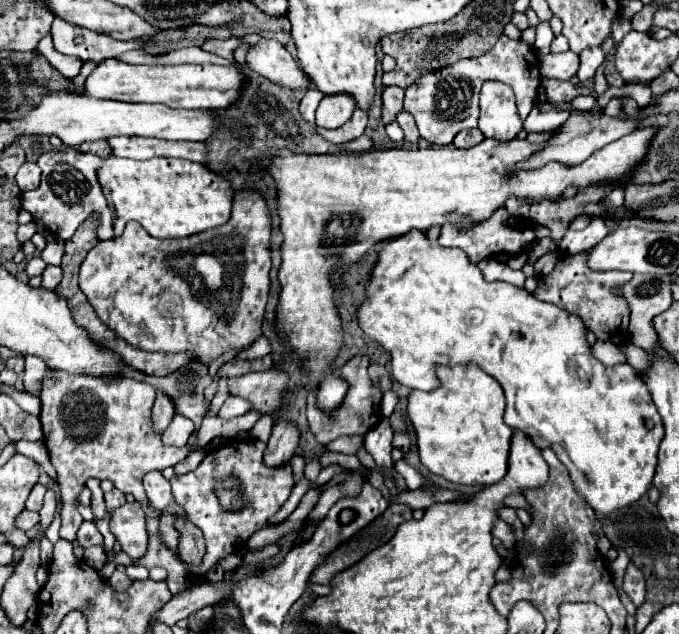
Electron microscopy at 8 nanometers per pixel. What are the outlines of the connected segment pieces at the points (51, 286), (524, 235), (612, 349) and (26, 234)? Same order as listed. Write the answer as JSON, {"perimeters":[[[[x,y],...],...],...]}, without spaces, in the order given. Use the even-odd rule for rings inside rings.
{"perimeters":[[[[47,266],[43,272],[43,288],[47,290],[55,290],[57,284],[61,282],[61,268],[59,266]]],[[[505,208],[495,212],[487,222],[481,222],[479,226],[471,226],[467,230],[455,230],[455,226],[443,226],[441,228],[441,236],[439,236],[439,246],[443,248],[459,248],[467,254],[467,258],[477,264],[483,258],[491,258],[497,254],[517,254],[521,250],[525,250],[529,244],[535,242],[535,232],[533,228],[527,224],[523,218],[515,218],[511,216]]],[[[595,342],[595,346],[591,348],[593,356],[603,362],[605,366],[615,366],[615,364],[623,364],[627,362],[627,356],[623,354],[623,350],[619,346],[615,346],[613,342]]],[[[29,222],[29,224],[21,224],[19,230],[17,230],[17,240],[19,240],[19,244],[23,246],[27,240],[31,240],[31,236],[33,236],[35,232],[37,232],[37,228],[35,228],[33,222]]]]}

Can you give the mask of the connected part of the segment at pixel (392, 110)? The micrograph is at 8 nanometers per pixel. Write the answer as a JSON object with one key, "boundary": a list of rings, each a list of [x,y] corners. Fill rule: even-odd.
{"boundary":[[[389,86],[383,90],[383,122],[391,124],[395,122],[397,114],[403,110],[403,90],[397,86]]]}

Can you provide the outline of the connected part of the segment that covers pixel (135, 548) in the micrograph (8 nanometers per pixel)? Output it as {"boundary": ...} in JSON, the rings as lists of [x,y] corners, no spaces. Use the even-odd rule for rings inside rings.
{"boundary":[[[127,502],[125,506],[111,512],[111,532],[119,540],[125,554],[133,560],[143,558],[147,552],[147,530],[145,512],[139,502]]]}

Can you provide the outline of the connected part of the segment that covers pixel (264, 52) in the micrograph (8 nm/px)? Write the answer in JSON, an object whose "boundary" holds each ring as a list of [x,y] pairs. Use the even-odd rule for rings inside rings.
{"boundary":[[[263,38],[257,44],[253,44],[247,50],[245,62],[255,74],[275,84],[281,84],[285,88],[293,88],[293,90],[303,86],[311,88],[311,80],[303,74],[297,60],[277,40]]]}

